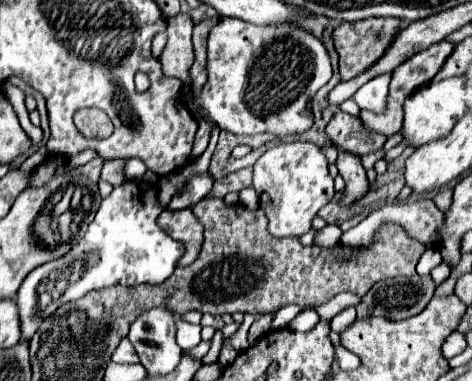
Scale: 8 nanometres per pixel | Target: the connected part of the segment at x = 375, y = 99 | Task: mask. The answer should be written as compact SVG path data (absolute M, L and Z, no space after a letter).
M380 74L372 80L368 80L366 84L362 84L358 88L358 92L354 94L356 104L362 110L372 110L376 114L380 114L386 108L386 98L388 98L388 84L390 84L390 74Z

